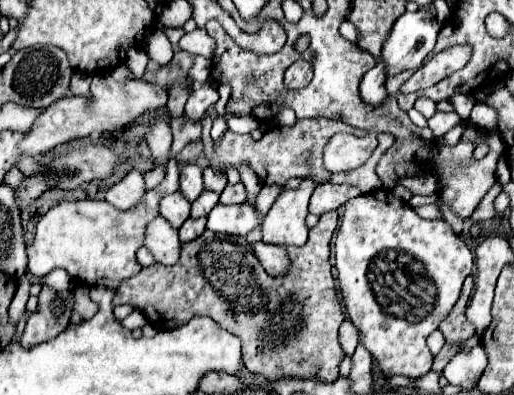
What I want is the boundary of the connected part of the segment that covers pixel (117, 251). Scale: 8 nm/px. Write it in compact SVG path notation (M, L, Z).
M172 158L166 166L166 178L156 188L148 190L140 204L126 212L98 200L56 204L40 218L34 244L26 248L28 272L32 276L44 276L54 268L64 268L72 280L78 278L78 282L88 286L106 286L116 290L122 280L142 270L136 262L136 252L144 242L144 228L158 216L160 198L178 190L178 174L178 164Z

